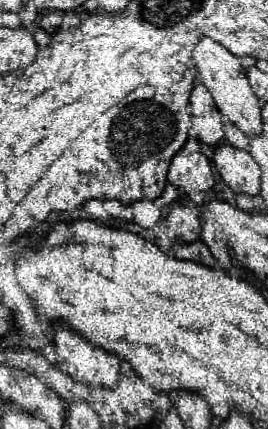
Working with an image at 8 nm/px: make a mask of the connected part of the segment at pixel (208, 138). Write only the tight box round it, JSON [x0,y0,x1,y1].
[190,83,224,145]

